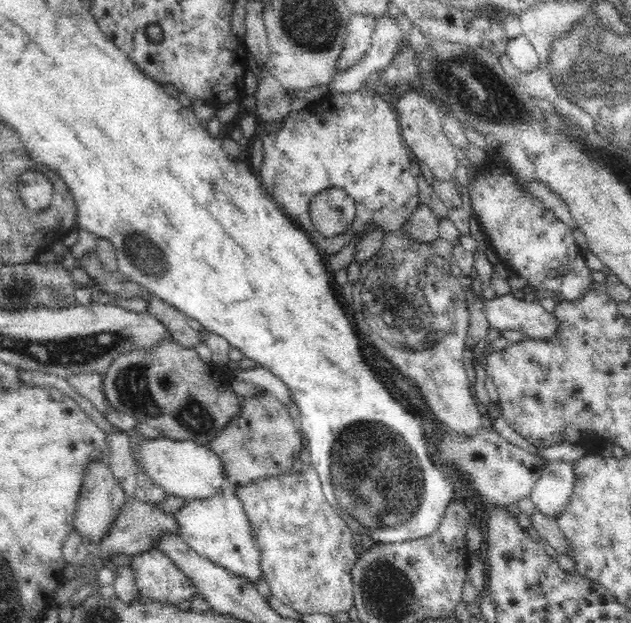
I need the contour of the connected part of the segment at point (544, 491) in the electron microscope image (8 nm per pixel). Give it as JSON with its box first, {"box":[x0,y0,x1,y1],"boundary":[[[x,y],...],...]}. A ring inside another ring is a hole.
{"box":[530,460,574,520],"boundary":[[[548,460],[530,498],[537,511],[558,520],[569,508],[574,484],[574,462]]]}

